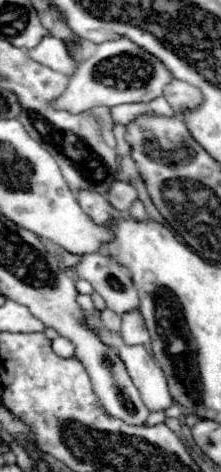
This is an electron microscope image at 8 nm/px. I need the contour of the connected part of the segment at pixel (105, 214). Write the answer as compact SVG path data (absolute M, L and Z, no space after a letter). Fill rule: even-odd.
M80 190L80 192L76 194L76 200L78 200L80 208L82 208L96 224L108 224L108 220L118 214L118 212L108 204L108 200L106 200L102 194L98 194L98 192L84 192L84 190Z

